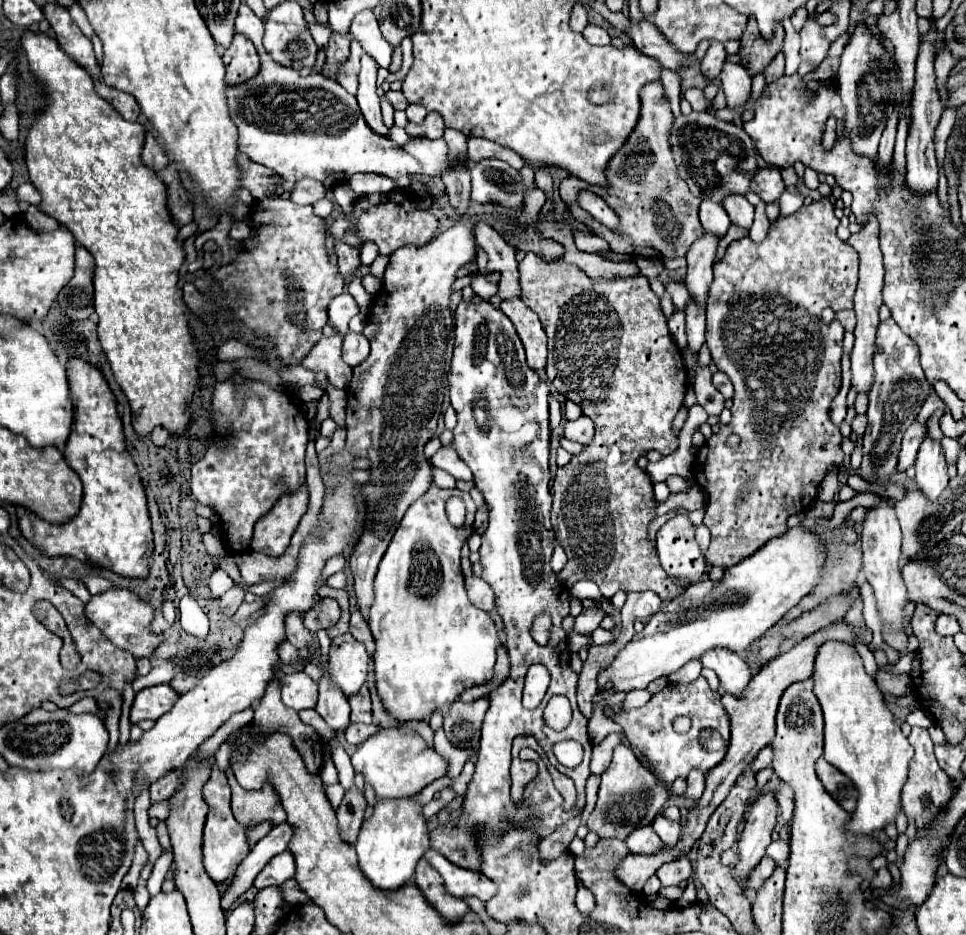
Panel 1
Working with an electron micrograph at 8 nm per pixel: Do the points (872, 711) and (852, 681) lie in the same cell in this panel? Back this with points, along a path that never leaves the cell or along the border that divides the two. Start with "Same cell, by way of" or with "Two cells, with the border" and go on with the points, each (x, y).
Same cell, by way of (858, 697)

